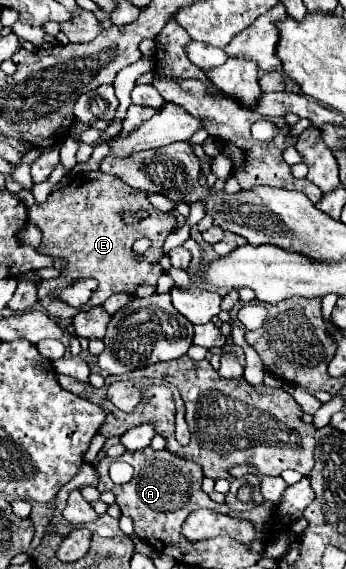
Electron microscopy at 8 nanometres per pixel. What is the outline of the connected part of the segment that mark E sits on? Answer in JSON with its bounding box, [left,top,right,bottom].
[28,171,178,307]

